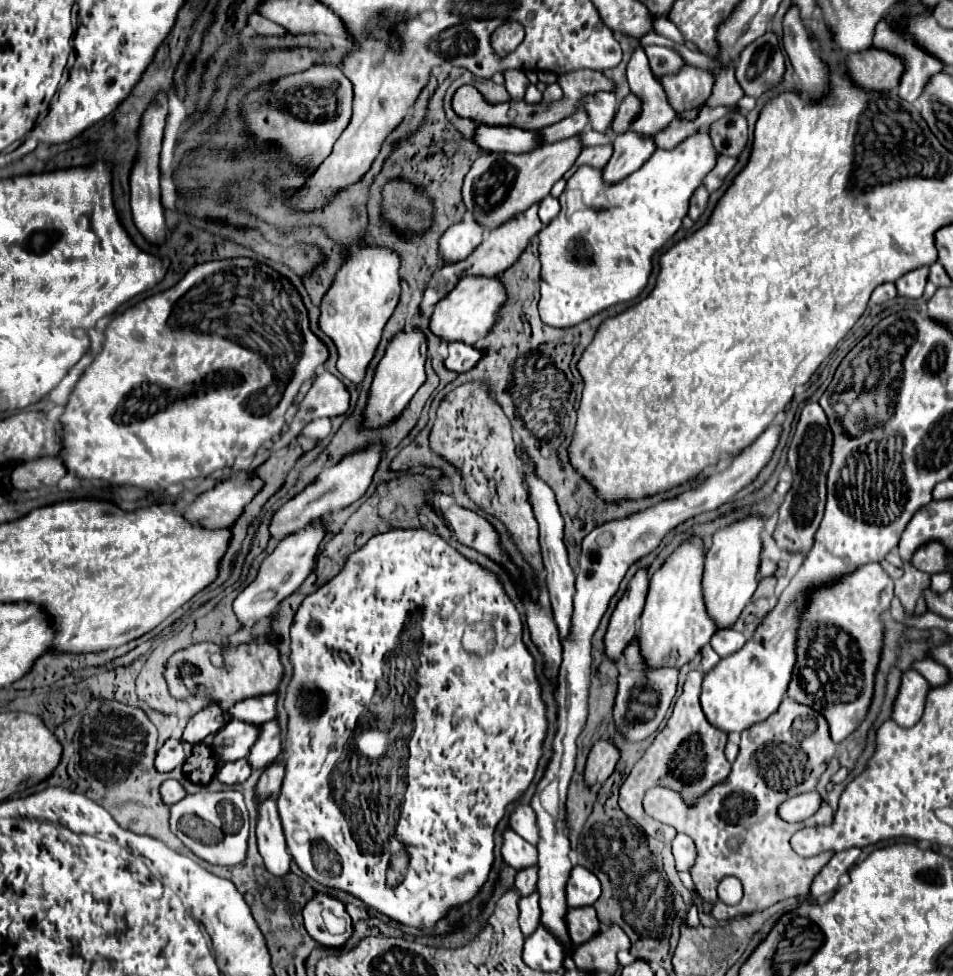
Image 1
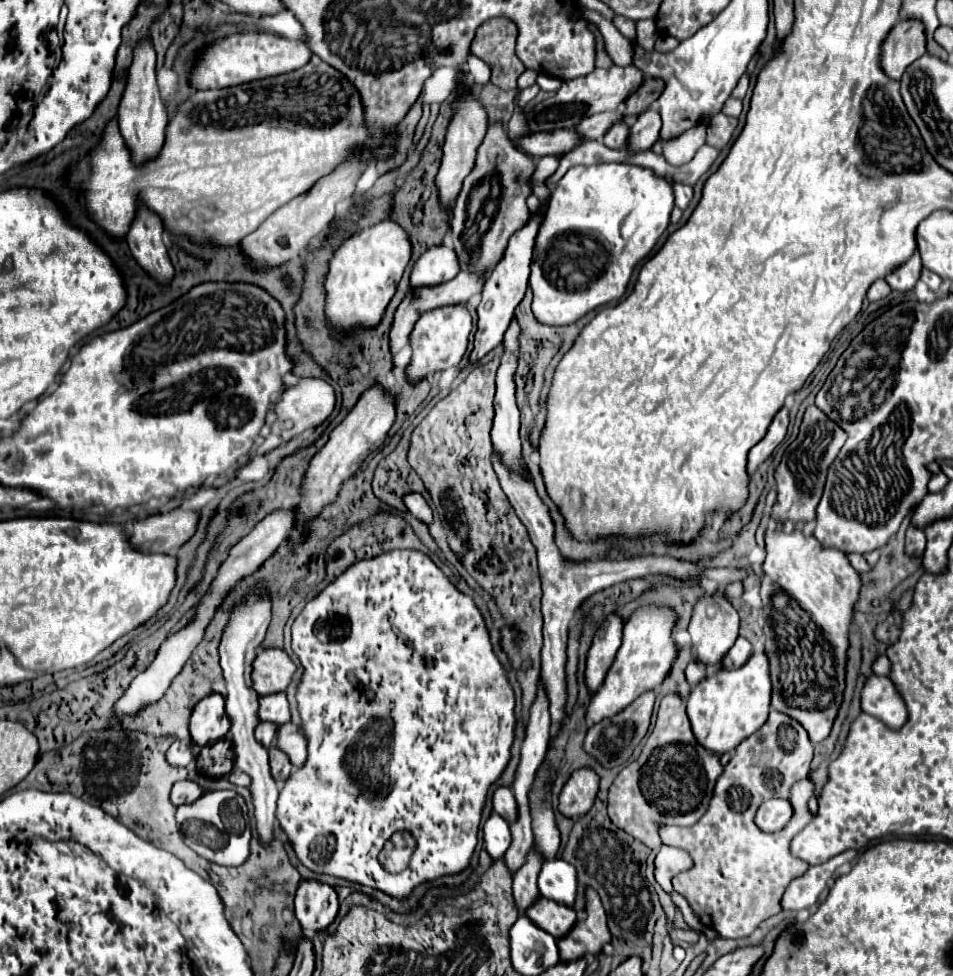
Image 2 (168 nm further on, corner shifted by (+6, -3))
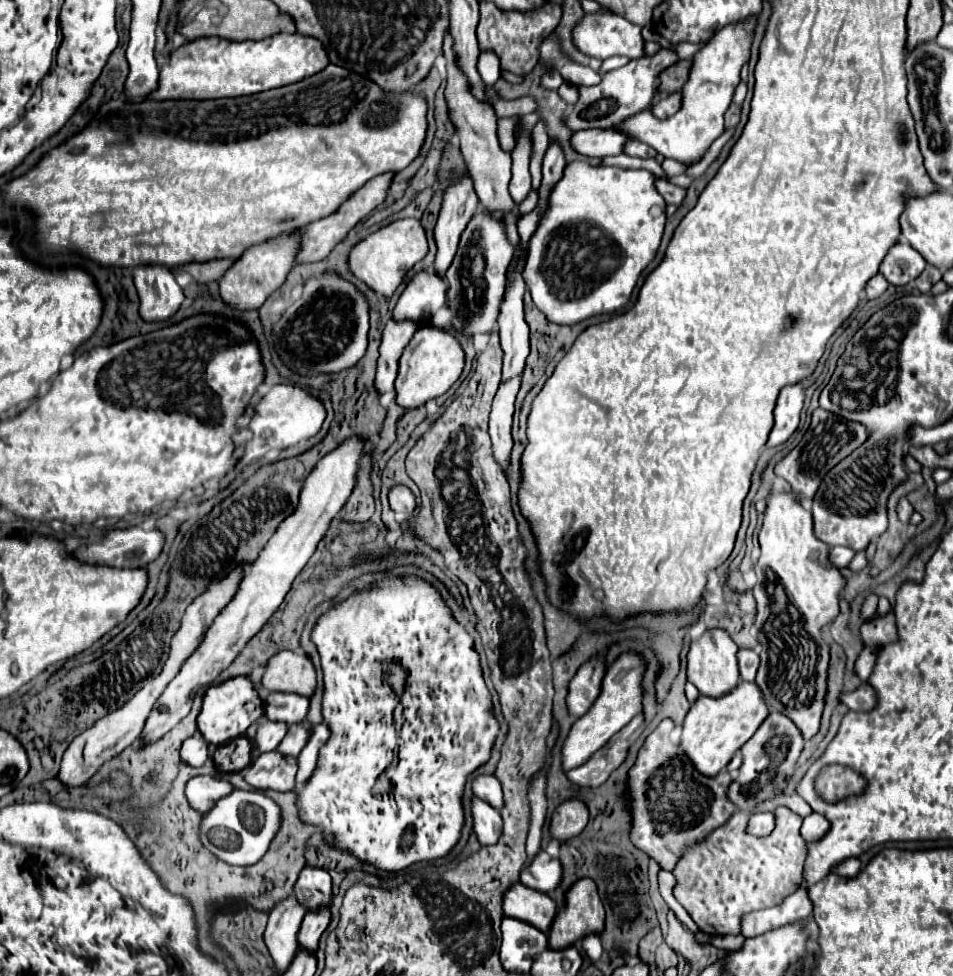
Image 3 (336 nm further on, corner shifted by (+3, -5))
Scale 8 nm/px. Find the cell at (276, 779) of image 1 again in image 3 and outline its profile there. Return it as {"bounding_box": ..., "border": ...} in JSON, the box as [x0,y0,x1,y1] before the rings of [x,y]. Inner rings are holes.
{"bounding_box":[278,720,312,756],"border":[[[306,720],[292,724],[286,738],[278,746],[278,752],[286,754],[286,756],[298,756],[300,750],[306,746],[306,740],[310,738],[310,728],[312,728],[312,724]]]}

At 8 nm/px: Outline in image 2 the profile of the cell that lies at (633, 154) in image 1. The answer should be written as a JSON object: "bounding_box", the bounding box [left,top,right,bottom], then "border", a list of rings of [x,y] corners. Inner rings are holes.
{"bounding_box":[627,108,661,152],"border":[[[649,108],[647,112],[637,116],[637,122],[629,126],[629,138],[627,138],[627,152],[643,152],[649,150],[659,140],[661,130],[661,118],[655,108]]]}

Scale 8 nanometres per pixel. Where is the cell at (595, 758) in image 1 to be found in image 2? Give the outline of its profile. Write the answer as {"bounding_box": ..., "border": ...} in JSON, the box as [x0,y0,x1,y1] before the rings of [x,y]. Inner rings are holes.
{"bounding_box":[559,768,599,820],"border":[[[579,768],[571,774],[559,796],[561,814],[577,820],[589,812],[599,790],[599,774],[593,768]]]}

